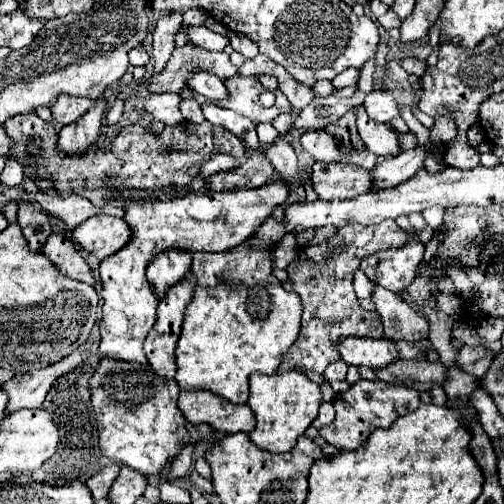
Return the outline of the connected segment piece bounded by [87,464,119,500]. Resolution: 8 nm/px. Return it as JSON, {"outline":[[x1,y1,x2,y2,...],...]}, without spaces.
{"outline":[[109,464,99,474,91,476,87,480,87,488,91,490,91,494,93,494,95,500,105,498,109,494,109,490,113,486,113,478,117,478,117,474,119,474,119,466,117,464]]}

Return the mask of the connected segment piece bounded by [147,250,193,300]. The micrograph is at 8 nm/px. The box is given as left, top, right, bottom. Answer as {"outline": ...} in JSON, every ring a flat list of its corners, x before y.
{"outline":[[167,250,159,254,147,268,147,280,153,294,161,300,161,292,167,292,177,280,181,280,191,270,191,254,181,250]]}

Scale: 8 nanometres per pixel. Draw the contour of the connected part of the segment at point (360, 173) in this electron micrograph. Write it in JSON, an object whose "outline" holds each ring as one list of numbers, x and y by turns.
{"outline":[[313,164,313,188,321,200,345,200,357,198,369,192,371,186,371,170,363,166,349,166,349,164]]}

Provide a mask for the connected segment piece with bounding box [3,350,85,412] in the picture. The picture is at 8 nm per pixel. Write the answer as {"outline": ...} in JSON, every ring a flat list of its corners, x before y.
{"outline":[[79,350,51,366,31,370,27,374,17,374,13,380,5,382,3,390,9,394,7,412,15,412,21,408,41,408,53,382,59,376,69,374,69,370,75,370,77,366,81,366,83,360,85,360,85,350]]}

